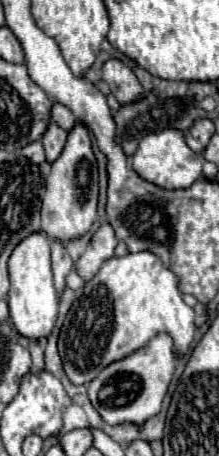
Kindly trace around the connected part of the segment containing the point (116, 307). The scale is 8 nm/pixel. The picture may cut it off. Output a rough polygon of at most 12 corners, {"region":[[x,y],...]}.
{"region":[[150,250],[110,258],[60,332],[72,384],[168,332],[194,310]]}

